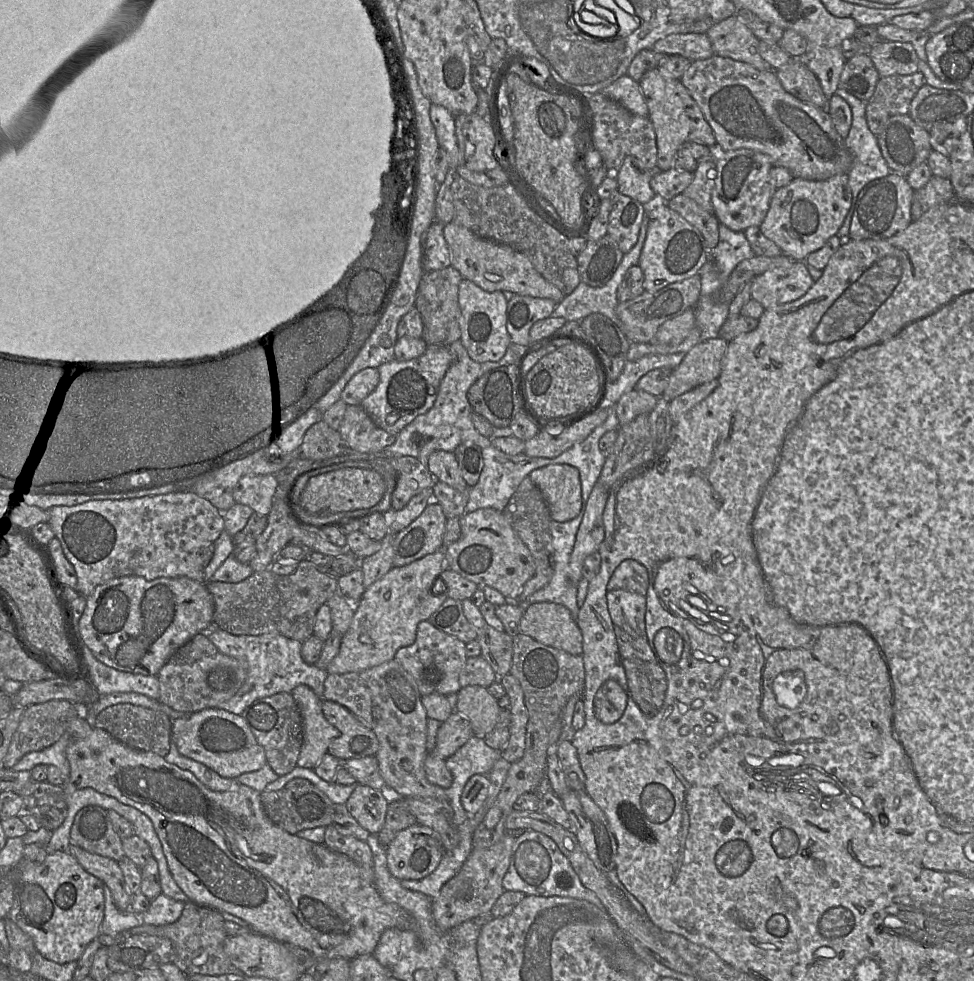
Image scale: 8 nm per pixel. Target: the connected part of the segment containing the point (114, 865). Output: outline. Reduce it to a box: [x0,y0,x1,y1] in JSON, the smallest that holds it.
[69,845,133,910]

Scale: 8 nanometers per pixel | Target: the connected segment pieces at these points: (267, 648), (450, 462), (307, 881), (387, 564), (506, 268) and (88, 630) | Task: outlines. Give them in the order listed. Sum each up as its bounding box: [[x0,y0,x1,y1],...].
[[209,629,328,715],[426,451,469,491],[66,728,410,961],[360,532,395,589],[443,221,565,304],[77,576,214,676]]

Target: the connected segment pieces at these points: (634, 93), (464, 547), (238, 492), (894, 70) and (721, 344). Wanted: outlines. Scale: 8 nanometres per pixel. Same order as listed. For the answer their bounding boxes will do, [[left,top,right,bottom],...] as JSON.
[[599,75,649,117],[444,509,535,601],[233,475,278,516],[868,41,919,78],[661,337,728,402]]

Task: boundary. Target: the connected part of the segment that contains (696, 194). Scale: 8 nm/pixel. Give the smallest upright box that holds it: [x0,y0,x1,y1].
[682,158,717,212]

